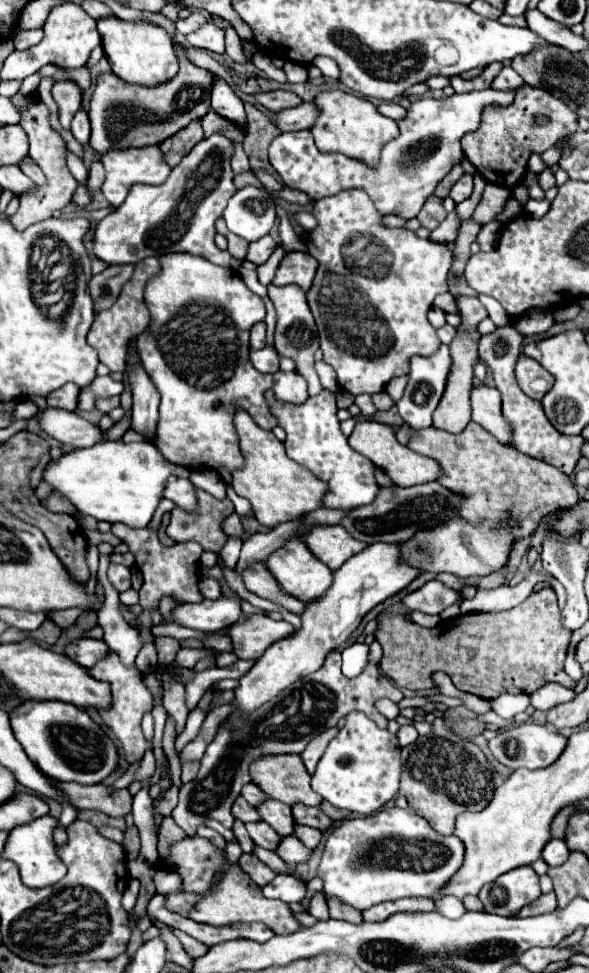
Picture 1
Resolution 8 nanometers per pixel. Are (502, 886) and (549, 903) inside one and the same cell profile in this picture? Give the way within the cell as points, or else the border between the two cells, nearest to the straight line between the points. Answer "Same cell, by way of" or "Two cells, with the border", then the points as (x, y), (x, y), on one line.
Two cells, with the border (514, 916), (514, 914), (518, 913), (525, 905), (532, 903), (533, 901), (535, 901), (535, 899), (538, 899), (542, 894)

